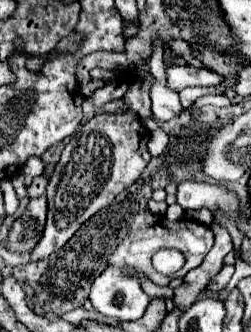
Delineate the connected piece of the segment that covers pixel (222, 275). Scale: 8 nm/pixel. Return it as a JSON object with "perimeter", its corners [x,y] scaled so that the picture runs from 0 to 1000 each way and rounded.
{"perimeter":[[[892,798],[892,810],[884,810],[884,816],[861,828],[861,840],[829,858],[829,870],[845,870],[845,877],[876,877],[876,870],[916,846],[924,822],[932,822],[932,804],[924,804],[924,798]]]}

